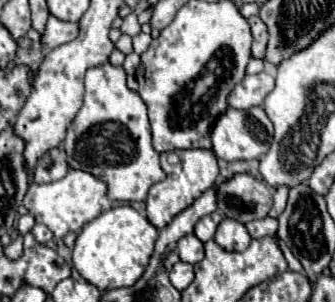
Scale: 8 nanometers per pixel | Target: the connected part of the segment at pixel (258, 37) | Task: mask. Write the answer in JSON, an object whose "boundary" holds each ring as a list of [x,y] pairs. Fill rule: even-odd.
{"boundary":[[[251,16],[249,18],[249,24],[251,24],[251,32],[253,32],[251,56],[263,60],[263,52],[267,48],[267,26],[263,24],[263,20],[259,16]]]}

